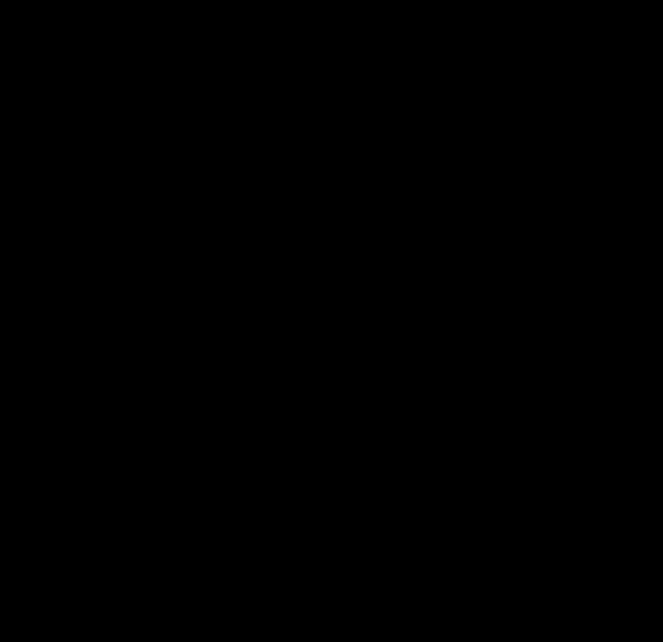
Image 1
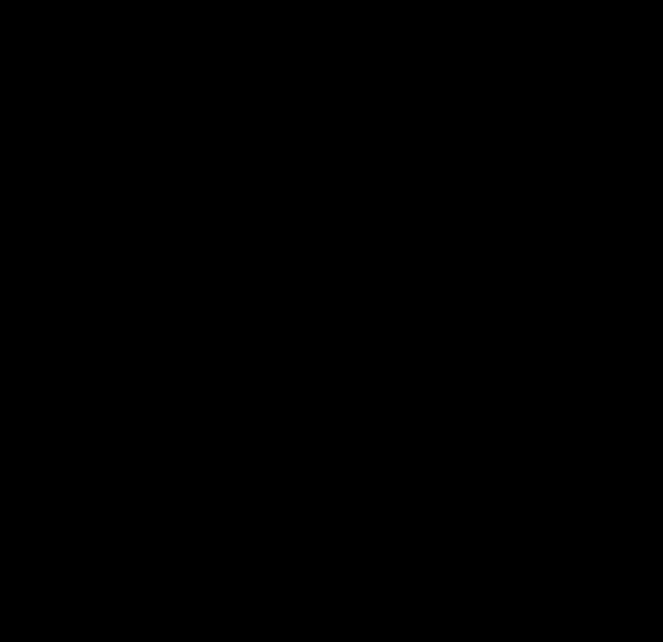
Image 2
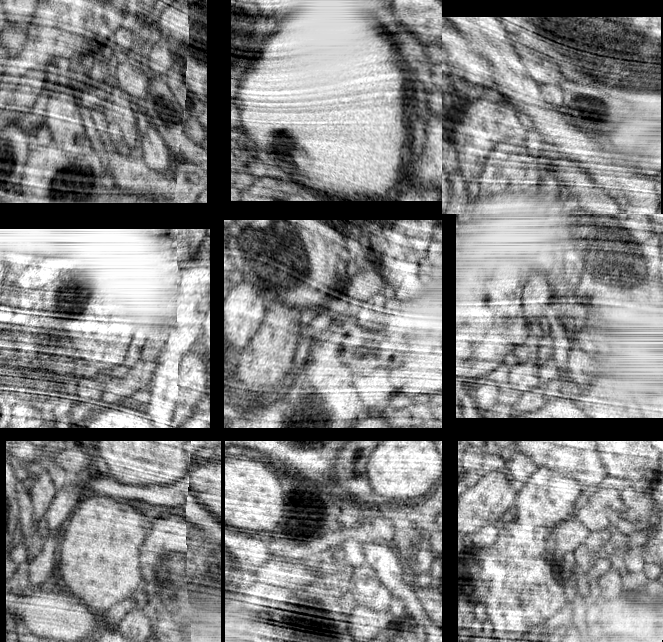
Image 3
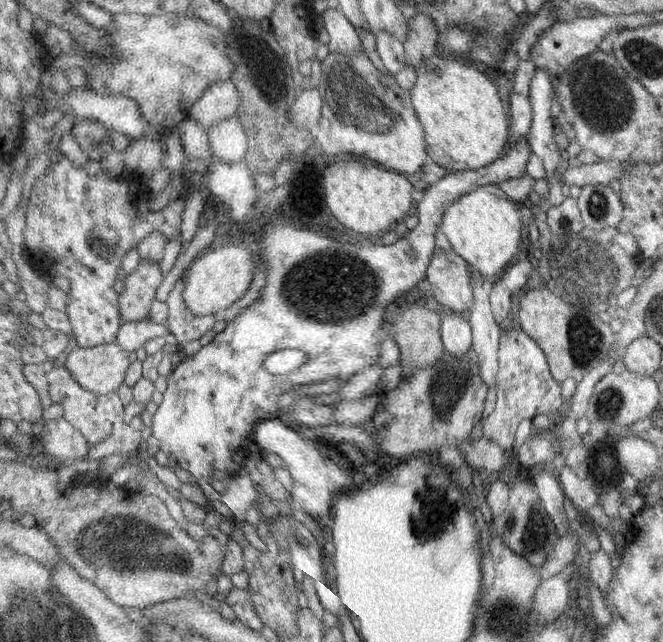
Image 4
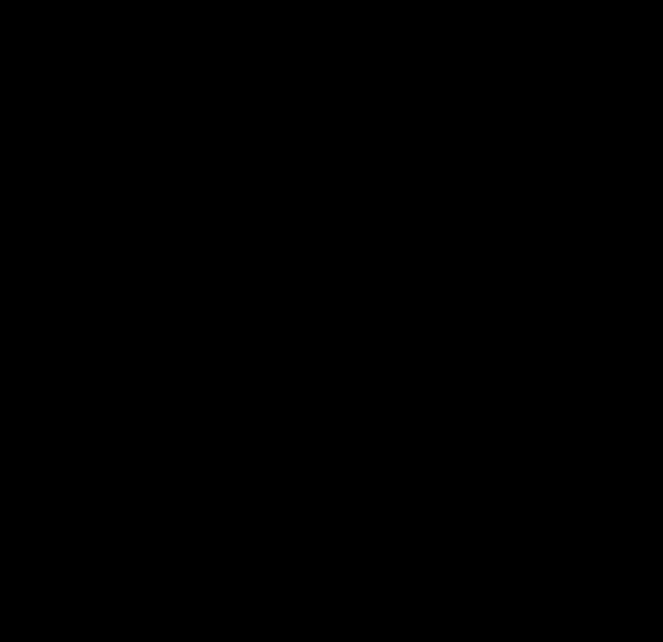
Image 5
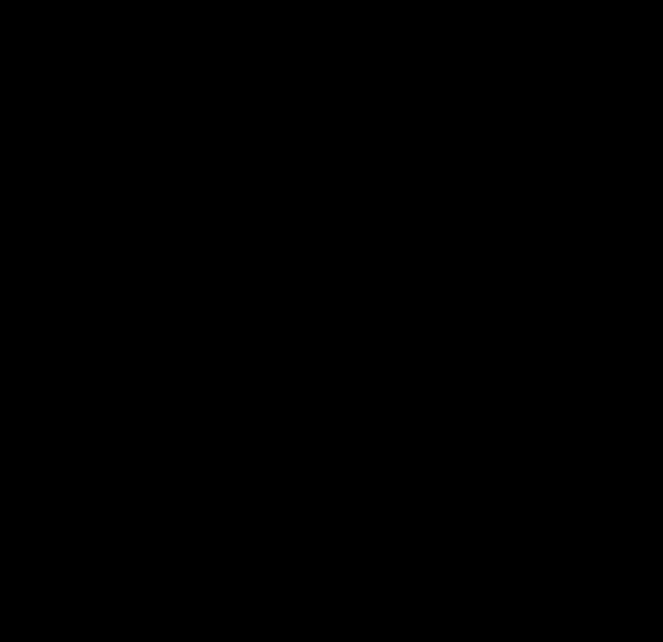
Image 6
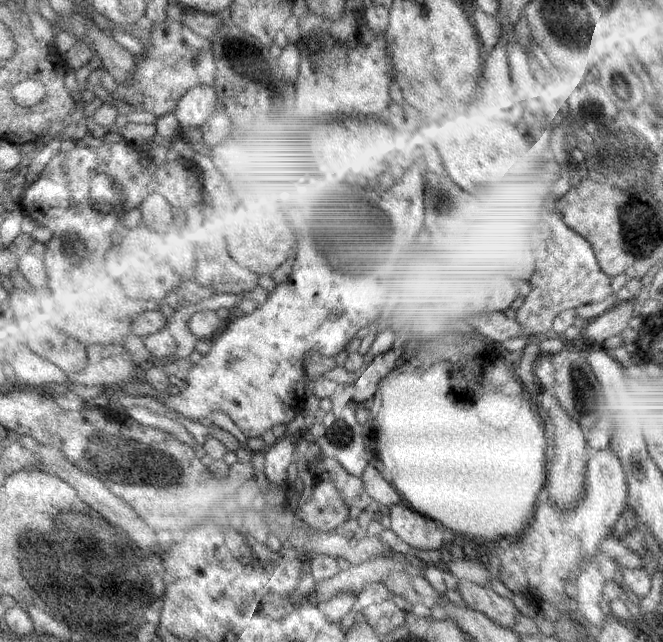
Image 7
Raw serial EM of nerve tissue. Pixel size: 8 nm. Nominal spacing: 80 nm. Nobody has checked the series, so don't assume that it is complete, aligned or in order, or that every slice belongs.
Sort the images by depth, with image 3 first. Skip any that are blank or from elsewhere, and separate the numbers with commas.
3, 4, 7

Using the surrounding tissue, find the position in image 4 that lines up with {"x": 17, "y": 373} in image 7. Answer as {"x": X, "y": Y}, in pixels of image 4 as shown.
{"x": 52, "y": 443}

